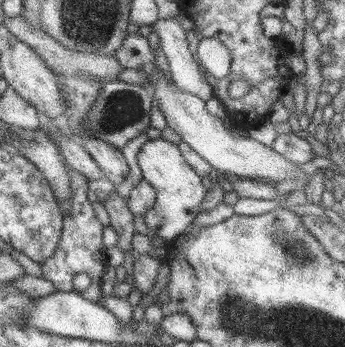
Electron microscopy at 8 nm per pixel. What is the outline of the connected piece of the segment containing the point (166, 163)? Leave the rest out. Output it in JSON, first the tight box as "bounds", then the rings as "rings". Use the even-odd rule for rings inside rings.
{"bounds":[136,139,205,242],"rings":[[[164,139],[146,140],[136,155],[137,167],[141,177],[155,192],[154,204],[142,215],[142,221],[166,242],[174,240],[189,227],[199,212],[199,206],[205,197],[204,185],[201,178],[183,161],[183,157],[176,145]]]}

